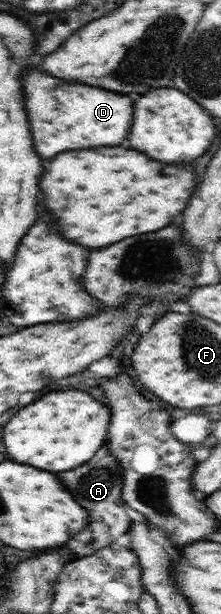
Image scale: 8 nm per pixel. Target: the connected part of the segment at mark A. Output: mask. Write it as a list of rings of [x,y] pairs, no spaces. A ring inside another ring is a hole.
[[[107,446],[99,448],[95,458],[85,462],[85,466],[79,466],[71,472],[61,472],[59,478],[67,484],[75,502],[79,502],[87,510],[87,516],[89,516],[87,528],[80,530],[73,540],[67,542],[67,546],[69,546],[69,550],[74,557],[91,556],[111,543],[127,544],[128,530],[133,520],[129,518],[123,507],[125,506],[122,499],[123,469],[117,460],[109,454]]]

